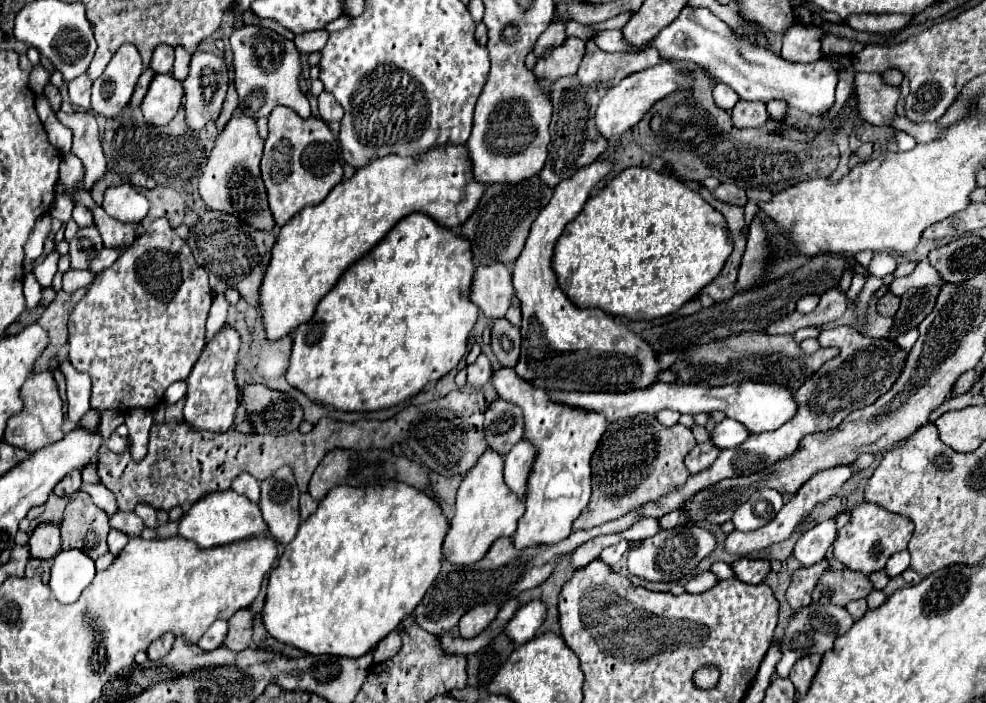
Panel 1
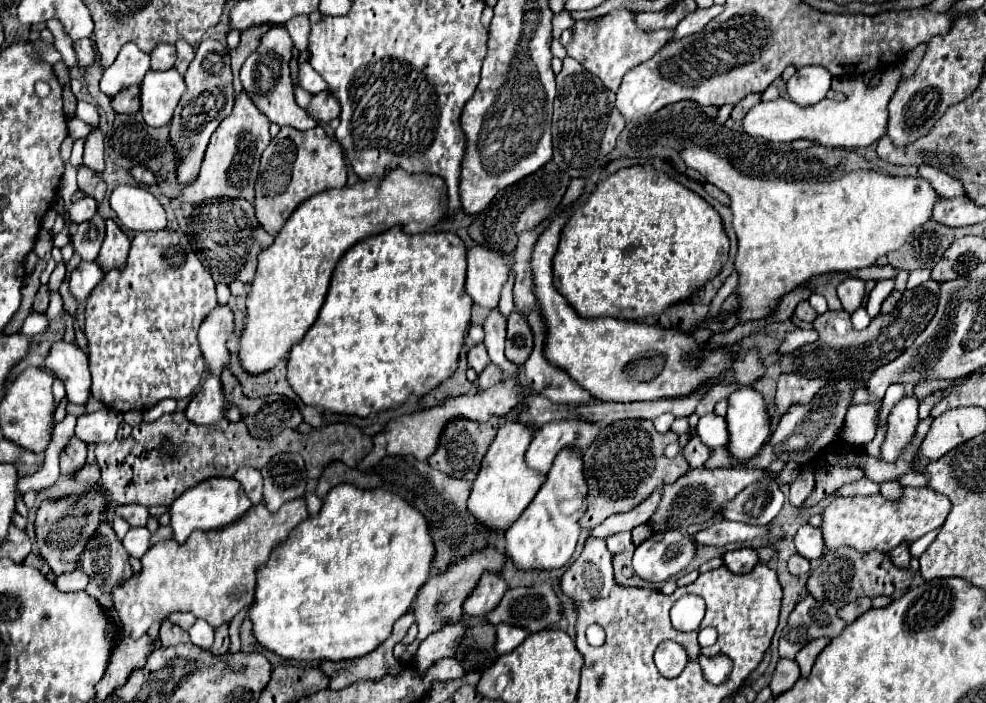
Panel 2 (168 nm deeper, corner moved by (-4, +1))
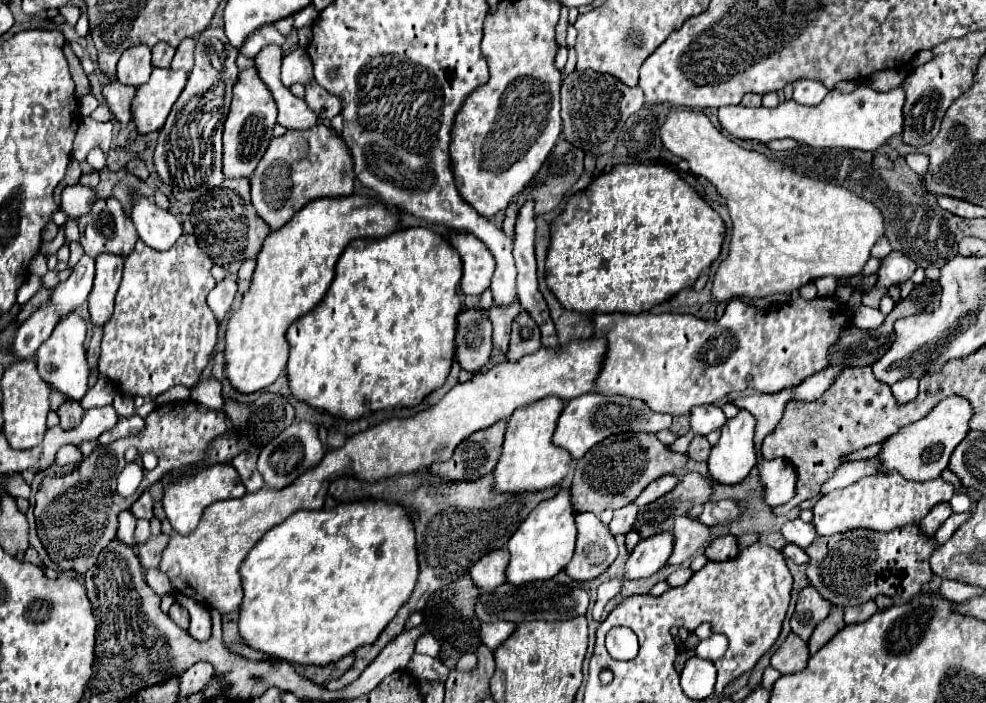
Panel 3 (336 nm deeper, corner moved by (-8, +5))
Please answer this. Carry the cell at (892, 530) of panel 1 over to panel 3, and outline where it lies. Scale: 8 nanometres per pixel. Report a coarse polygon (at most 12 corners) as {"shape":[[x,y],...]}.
{"shape":[[865,477],[813,507],[829,537],[921,523],[955,487],[941,477]]}

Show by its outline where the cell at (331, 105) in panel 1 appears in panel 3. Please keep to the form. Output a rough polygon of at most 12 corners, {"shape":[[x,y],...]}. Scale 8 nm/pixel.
{"shape":[[317,83],[305,85],[305,101],[319,119],[341,113],[337,99]]}

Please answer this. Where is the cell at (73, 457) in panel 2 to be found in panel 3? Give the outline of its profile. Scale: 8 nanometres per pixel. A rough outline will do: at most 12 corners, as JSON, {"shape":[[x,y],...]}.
{"shape":[[65,401],[57,415],[61,427],[71,431],[79,425],[83,409],[79,401]]}

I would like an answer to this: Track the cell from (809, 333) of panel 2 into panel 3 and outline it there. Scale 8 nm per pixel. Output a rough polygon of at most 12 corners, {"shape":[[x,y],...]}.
{"shape":[[835,297],[591,315],[599,395],[683,415],[827,367]]}

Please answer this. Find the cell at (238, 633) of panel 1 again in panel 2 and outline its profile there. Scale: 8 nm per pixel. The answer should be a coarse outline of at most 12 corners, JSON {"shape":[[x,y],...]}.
{"shape":[[227,623],[215,629],[215,641],[209,647],[213,657],[229,649]]}

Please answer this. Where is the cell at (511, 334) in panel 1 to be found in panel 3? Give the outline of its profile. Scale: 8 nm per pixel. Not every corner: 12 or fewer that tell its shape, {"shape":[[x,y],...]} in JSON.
{"shape":[[521,311],[513,319],[509,361],[541,347],[537,323]]}

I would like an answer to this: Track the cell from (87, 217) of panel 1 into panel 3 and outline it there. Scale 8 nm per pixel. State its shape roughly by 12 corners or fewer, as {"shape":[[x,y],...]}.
{"shape":[[83,185],[65,187],[61,209],[73,219],[87,215],[95,193]]}

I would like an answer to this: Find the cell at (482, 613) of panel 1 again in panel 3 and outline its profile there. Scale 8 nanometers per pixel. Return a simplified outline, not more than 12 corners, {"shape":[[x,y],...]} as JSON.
{"shape":[[507,549],[483,555],[469,577],[493,591],[507,581]]}

